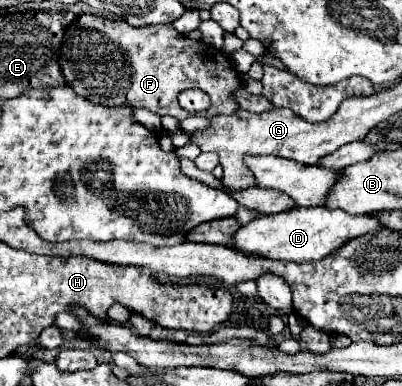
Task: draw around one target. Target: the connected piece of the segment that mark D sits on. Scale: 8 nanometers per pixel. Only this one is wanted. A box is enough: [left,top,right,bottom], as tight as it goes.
[233,206,385,262]

